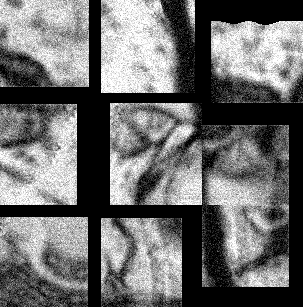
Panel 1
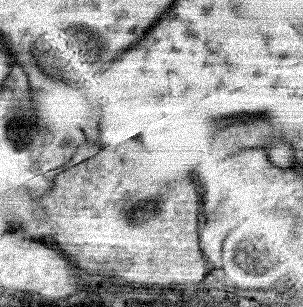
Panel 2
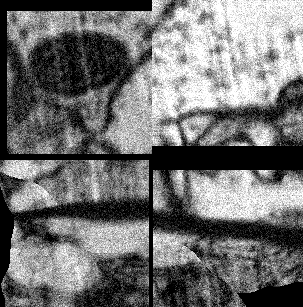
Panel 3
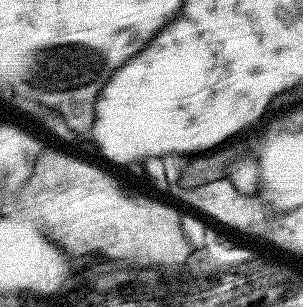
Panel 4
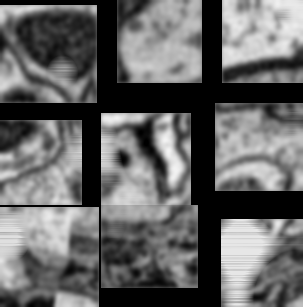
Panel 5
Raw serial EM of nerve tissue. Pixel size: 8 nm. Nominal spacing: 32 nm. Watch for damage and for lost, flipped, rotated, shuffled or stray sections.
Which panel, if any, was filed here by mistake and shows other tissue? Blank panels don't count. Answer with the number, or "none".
none

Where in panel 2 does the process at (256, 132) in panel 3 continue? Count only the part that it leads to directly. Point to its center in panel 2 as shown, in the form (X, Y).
(280, 153)

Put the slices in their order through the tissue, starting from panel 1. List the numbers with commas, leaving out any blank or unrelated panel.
1, 3, 4, 2, 5

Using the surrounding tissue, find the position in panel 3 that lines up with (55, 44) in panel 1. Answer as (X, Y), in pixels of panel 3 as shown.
(263, 74)

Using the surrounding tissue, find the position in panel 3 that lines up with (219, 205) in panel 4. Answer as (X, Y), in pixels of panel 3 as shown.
(240, 192)

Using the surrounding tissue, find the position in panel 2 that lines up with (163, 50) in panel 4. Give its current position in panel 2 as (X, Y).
(161, 43)

